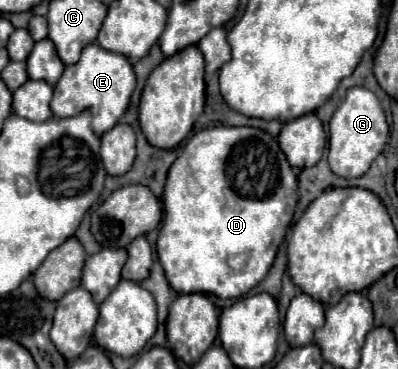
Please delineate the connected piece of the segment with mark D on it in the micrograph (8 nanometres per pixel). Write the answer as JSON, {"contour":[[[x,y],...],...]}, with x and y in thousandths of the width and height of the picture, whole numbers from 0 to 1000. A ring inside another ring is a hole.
{"contour":[[[563,339],[497,355],[427,453],[407,534],[412,604],[397,631],[392,680],[427,778],[442,794],[538,794],[558,810],[598,810],[623,794],[668,751],[678,718],[688,713],[693,680],[739,588],[744,545],[744,469],[683,366],[643,344]],[[583,686],[623,691],[623,713],[603,740],[588,740],[568,707]]]}

